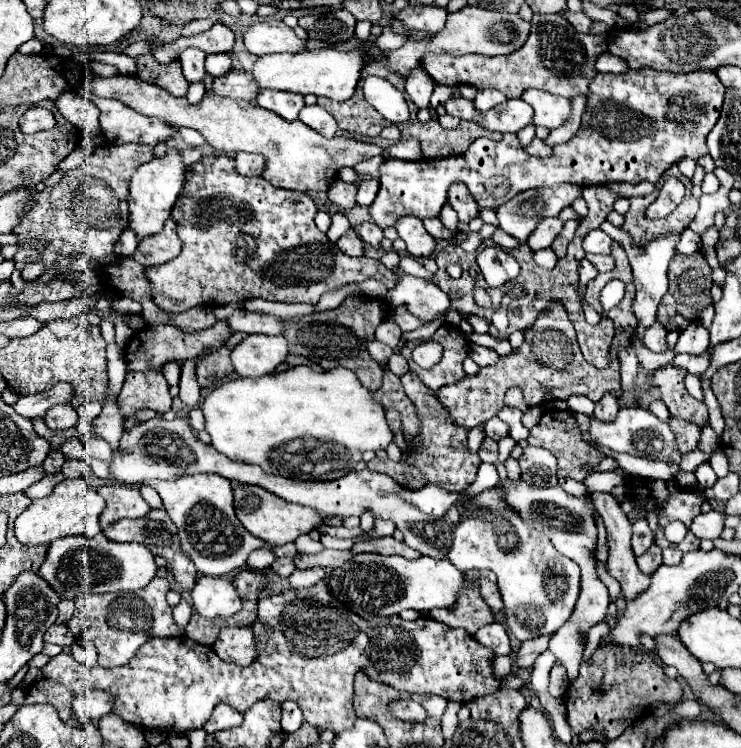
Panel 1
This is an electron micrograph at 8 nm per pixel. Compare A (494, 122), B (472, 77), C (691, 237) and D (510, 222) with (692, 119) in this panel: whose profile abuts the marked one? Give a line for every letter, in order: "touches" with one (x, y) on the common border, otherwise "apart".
A: touches (510, 132)
B: touches (590, 84)
C: apart
D: touches (538, 187)

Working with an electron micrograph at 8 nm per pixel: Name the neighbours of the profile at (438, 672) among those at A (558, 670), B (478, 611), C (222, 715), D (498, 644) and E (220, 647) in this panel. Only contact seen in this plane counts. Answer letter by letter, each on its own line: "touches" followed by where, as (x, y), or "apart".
A: apart
B: touches (449, 625)
C: touches (227, 705)
D: touches (484, 646)
E: touches (236, 663)

